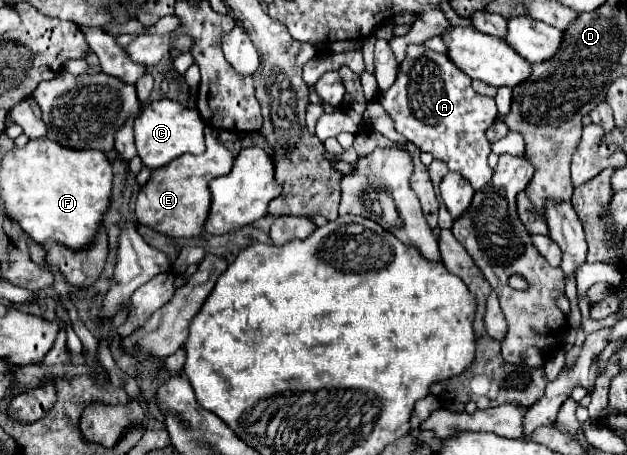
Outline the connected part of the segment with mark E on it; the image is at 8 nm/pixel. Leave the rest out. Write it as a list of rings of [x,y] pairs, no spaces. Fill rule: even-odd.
[[[216,132],[205,135],[205,142],[206,150],[202,155],[180,155],[172,163],[152,171],[146,185],[140,187],[136,199],[134,213],[140,225],[168,237],[198,237],[202,233],[202,223],[206,221],[206,211],[210,209],[210,191],[206,191],[206,183],[230,171],[234,161],[234,153],[220,143]]]

